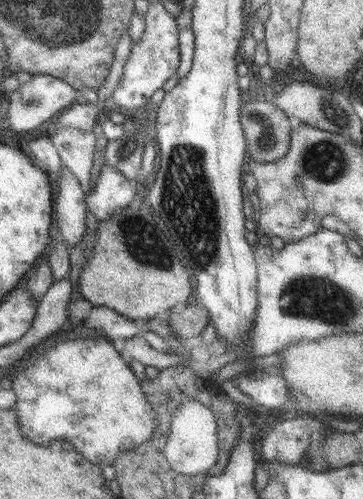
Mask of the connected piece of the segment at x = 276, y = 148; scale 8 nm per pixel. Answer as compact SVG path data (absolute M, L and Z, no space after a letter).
M262 101L242 103L239 111L239 122L246 140L246 151L255 162L273 162L287 152L291 132L288 116L273 103Z

